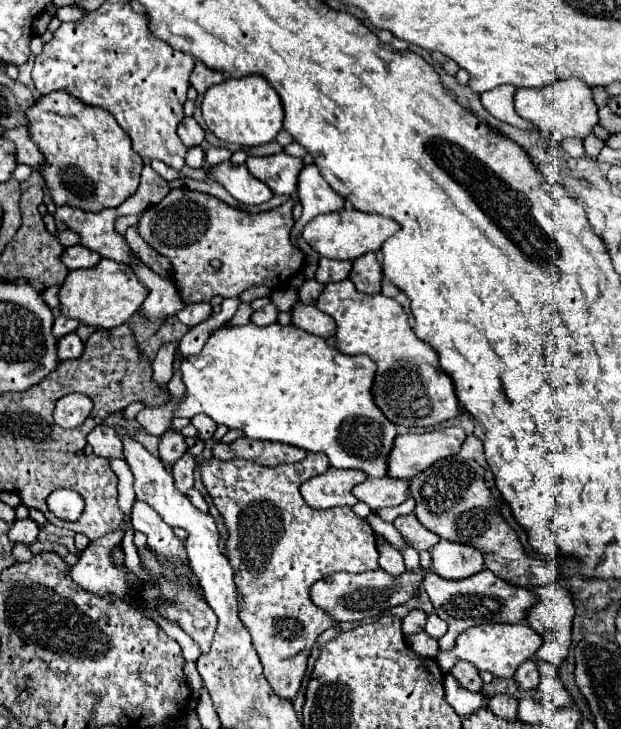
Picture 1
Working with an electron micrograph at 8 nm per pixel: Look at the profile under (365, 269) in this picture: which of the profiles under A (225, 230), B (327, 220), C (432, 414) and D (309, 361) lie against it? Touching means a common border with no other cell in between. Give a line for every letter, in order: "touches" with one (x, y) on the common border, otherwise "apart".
A: apart
B: touches (364, 253)
C: touches (362, 291)
D: apart

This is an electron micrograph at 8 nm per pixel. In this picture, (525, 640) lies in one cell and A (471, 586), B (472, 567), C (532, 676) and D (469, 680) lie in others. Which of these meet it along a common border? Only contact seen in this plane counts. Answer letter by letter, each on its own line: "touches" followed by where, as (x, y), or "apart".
A: touches (478, 625)
B: apart
C: touches (521, 664)
D: touches (465, 661)

